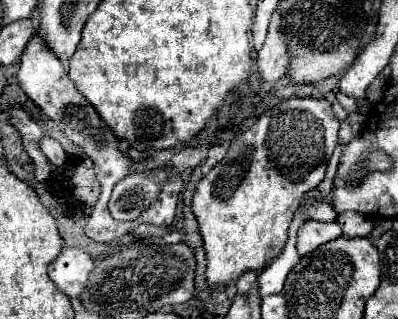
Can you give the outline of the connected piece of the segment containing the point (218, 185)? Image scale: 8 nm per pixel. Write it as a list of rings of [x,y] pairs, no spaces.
[[[293,97],[293,99],[287,99],[283,101],[281,105],[273,107],[271,111],[263,113],[237,141],[231,143],[227,155],[223,161],[219,161],[197,185],[195,189],[195,195],[193,195],[193,213],[197,217],[197,223],[199,223],[199,231],[201,231],[201,237],[203,237],[203,249],[205,249],[205,257],[207,257],[207,271],[205,271],[205,279],[207,279],[207,285],[209,287],[219,287],[219,285],[231,285],[235,283],[243,273],[247,271],[261,271],[269,261],[273,261],[275,257],[279,257],[279,253],[283,251],[285,243],[287,243],[287,227],[299,207],[299,199],[311,191],[311,187],[317,187],[323,177],[325,177],[325,169],[327,169],[327,161],[337,145],[337,131],[339,131],[339,121],[331,115],[331,103],[327,103],[325,99],[313,99],[313,97]]]

